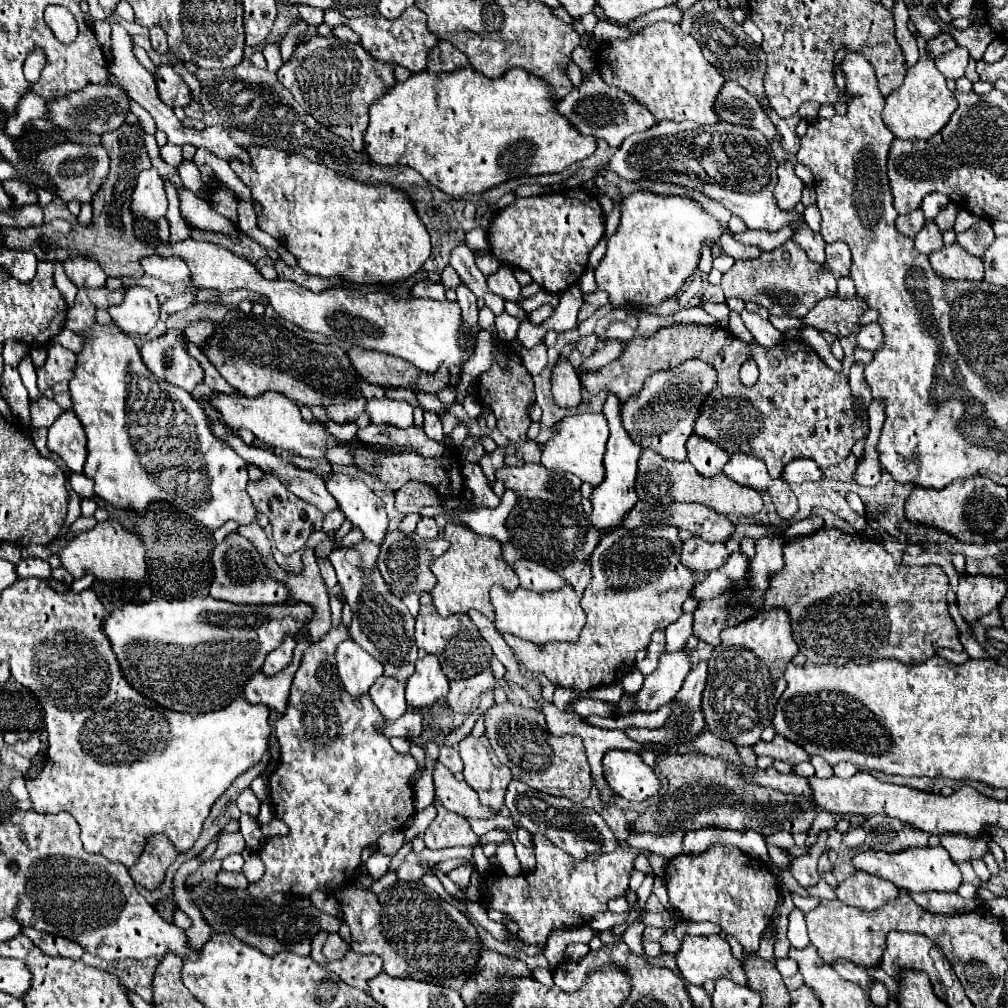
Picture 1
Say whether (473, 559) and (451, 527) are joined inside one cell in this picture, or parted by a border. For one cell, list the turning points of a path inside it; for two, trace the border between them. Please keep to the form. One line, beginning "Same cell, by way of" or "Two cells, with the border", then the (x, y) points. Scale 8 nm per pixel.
Same cell, by way of (466, 547)

